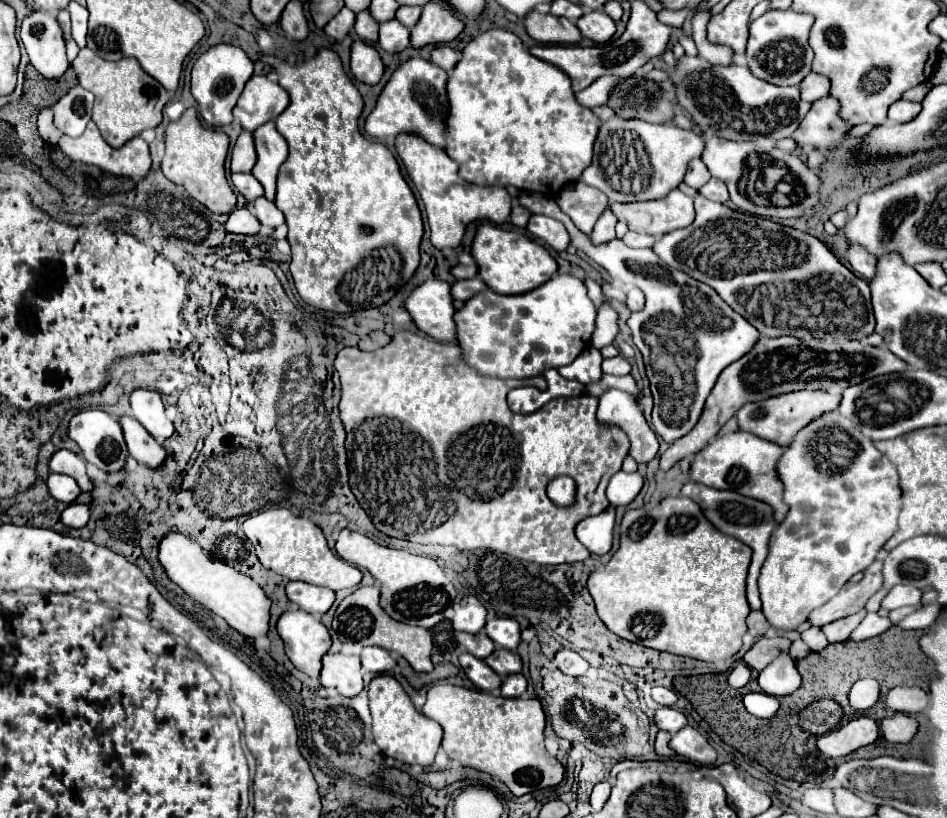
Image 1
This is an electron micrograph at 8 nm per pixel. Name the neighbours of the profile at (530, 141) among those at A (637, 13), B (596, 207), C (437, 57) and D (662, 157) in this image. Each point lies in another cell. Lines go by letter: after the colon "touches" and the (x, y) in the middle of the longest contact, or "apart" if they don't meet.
A: touches (554, 66)
B: touches (565, 187)
C: touches (454, 65)
D: touches (593, 151)

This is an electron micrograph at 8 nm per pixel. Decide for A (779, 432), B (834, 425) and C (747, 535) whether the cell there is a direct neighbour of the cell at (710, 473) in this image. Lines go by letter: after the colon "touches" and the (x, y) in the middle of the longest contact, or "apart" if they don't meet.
A: touches (761, 438)
B: touches (782, 488)
C: touches (740, 494)

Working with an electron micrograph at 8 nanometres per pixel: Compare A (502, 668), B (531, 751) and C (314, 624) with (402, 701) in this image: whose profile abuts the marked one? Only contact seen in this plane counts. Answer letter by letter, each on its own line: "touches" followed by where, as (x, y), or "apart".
A: apart
B: touches (432, 718)
C: apart

